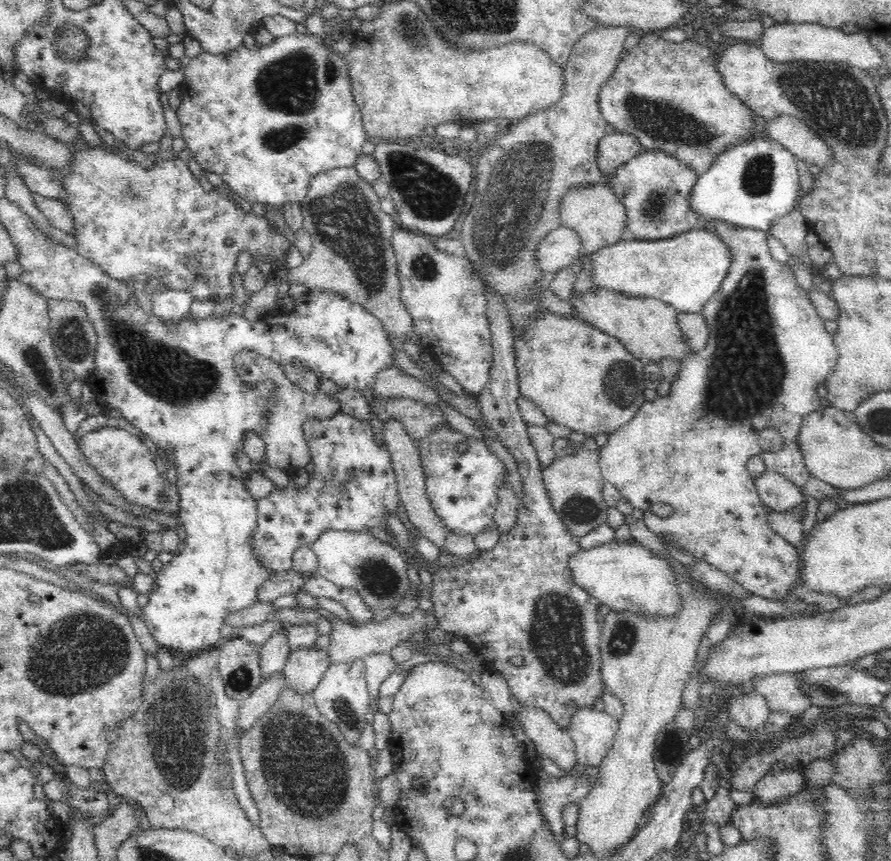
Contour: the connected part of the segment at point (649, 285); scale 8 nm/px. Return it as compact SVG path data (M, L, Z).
M700 226L697 229L680 233L675 237L662 240L640 241L624 239L616 244L604 246L592 253L592 256L581 256L581 270L590 263L592 270L592 282L598 289L616 291L630 298L652 298L658 299L666 304L672 305L679 313L700 313L708 300L720 290L722 281L728 274L732 262L729 248L712 231L710 227Z

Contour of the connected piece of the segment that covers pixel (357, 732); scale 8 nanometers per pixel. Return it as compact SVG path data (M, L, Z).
M358 658L352 662L336 662L329 664L324 672L322 680L313 690L313 697L322 716L336 723L345 739L356 746L366 726L366 712L370 700L369 688L367 685L365 661Z

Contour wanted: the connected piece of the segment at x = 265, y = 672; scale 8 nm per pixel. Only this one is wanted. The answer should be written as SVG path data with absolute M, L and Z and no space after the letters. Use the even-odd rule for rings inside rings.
M281 628L263 644L260 652L262 680L274 676L276 672L283 672L286 660L288 660L291 652L286 634L288 634L287 628Z

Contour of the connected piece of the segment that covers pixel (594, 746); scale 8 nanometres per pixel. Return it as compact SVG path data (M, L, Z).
M580 708L572 715L566 731L574 741L577 762L586 767L600 767L612 748L618 719L596 708Z

